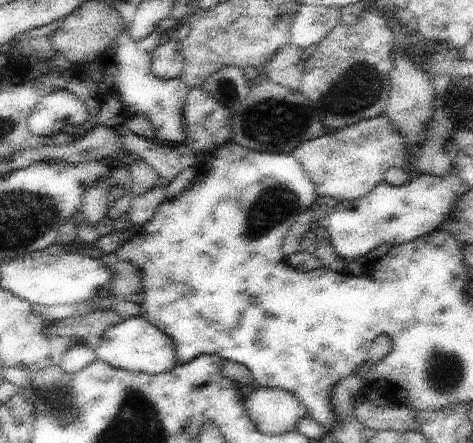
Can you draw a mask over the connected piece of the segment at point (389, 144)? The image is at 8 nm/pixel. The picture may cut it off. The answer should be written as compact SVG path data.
M384 114L364 119L359 123L338 129L330 134L303 142L292 151L292 156L303 166L309 179L313 182L318 196L331 196L338 202L361 199L384 182L385 173L392 167L408 169L408 157L405 153L405 140L396 130L396 125Z

